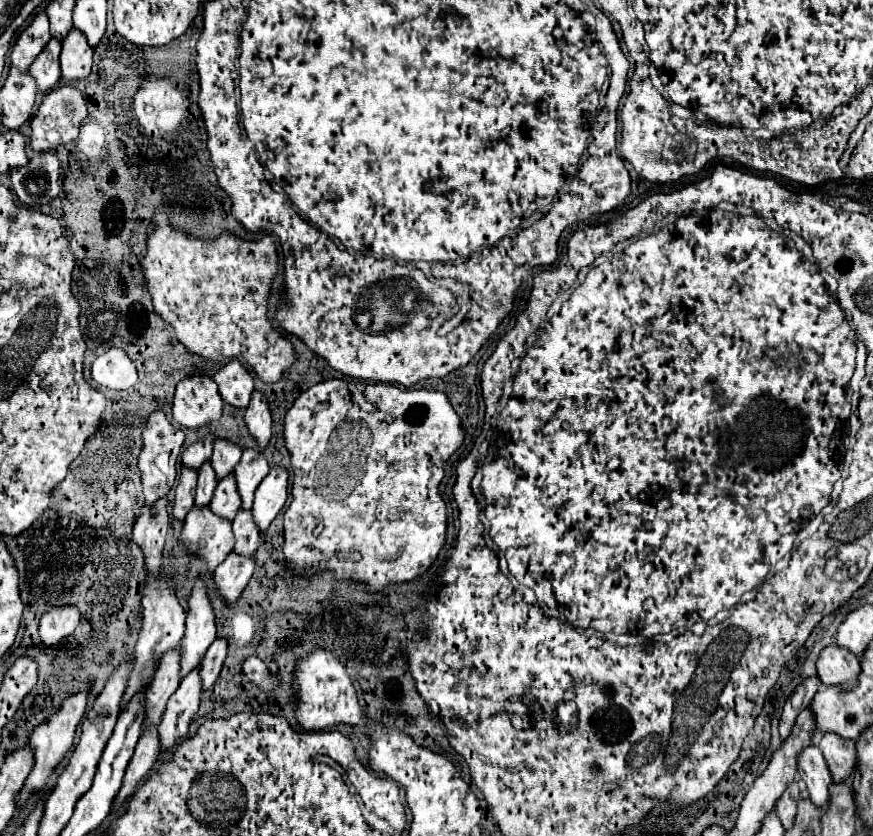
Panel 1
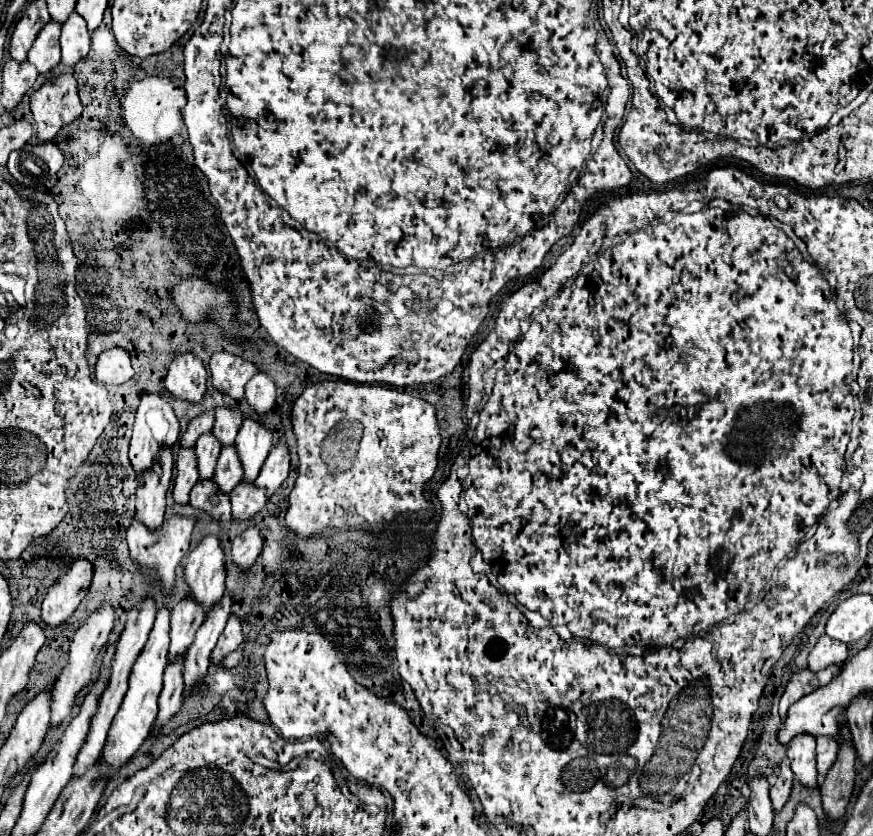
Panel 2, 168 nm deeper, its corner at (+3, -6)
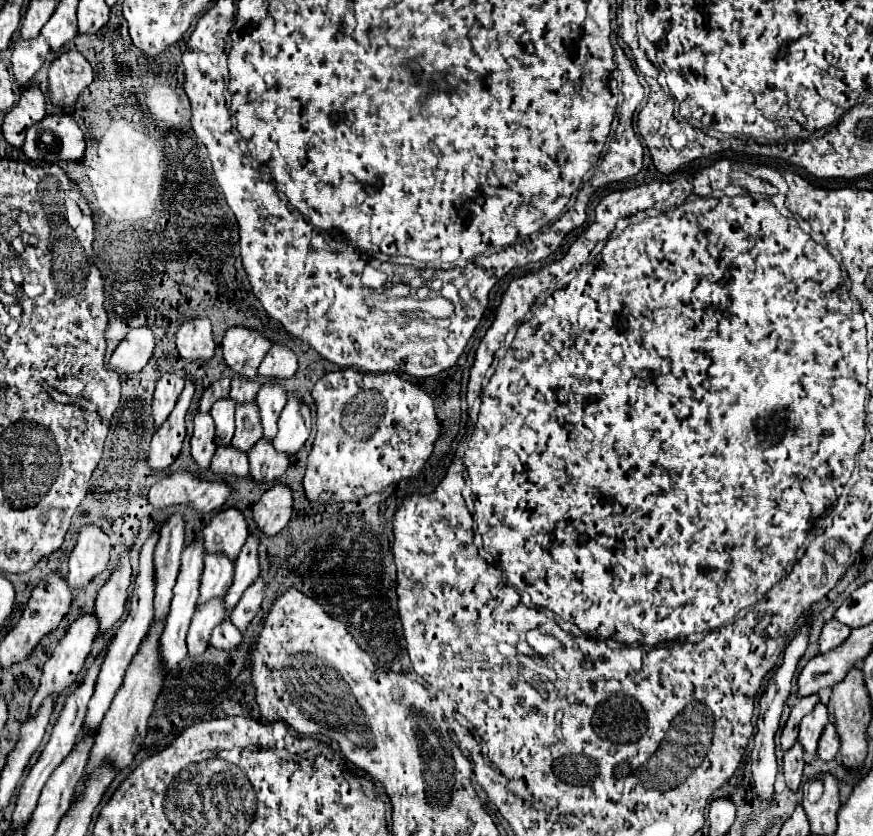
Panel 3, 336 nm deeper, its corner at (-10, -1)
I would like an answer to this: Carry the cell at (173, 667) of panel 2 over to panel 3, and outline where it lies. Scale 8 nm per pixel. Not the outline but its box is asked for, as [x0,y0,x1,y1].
[188,599,222,655]

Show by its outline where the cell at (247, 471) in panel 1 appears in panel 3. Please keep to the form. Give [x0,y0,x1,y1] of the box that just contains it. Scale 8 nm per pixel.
[258,383,286,439]

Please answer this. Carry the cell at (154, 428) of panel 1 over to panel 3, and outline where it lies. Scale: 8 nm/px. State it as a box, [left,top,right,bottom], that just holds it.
[152,373,184,429]

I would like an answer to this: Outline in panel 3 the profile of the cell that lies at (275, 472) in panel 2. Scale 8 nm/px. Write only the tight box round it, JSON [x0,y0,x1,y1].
[272,395,310,457]

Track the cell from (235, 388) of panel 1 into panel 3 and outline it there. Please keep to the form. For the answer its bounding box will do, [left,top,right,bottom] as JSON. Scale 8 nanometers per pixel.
[222,327,270,379]

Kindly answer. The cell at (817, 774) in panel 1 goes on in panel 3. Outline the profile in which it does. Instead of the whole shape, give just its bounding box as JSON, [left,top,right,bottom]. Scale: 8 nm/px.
[798,703,830,755]

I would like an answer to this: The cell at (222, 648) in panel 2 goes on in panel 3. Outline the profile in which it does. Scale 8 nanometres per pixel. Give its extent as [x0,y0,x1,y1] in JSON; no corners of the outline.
[230,577,264,631]

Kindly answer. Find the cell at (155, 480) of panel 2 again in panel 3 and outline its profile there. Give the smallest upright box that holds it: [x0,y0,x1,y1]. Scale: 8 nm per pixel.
[146,379,194,471]

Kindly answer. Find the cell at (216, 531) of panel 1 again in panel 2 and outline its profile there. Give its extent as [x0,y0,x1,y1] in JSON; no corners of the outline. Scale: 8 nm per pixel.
[191,478,231,528]

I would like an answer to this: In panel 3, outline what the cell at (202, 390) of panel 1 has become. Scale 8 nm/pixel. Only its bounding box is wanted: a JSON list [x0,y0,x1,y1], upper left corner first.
[176,319,216,365]

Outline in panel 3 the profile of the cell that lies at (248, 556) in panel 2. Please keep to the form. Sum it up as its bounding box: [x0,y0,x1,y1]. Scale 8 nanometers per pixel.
[252,485,292,537]

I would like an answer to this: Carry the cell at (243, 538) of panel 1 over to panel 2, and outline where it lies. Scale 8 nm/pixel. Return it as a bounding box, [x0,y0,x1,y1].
[231,480,267,520]

